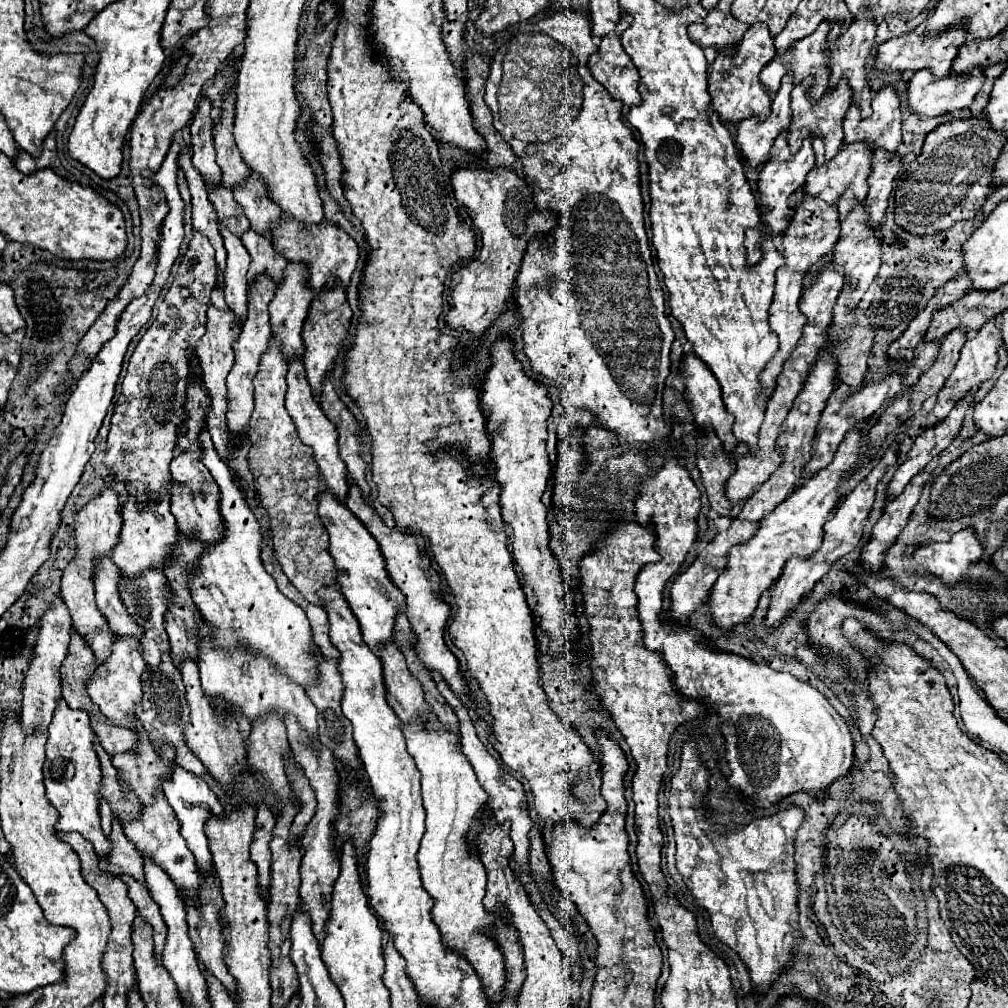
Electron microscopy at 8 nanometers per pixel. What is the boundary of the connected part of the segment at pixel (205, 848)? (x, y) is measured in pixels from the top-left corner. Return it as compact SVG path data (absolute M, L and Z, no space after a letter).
M176 767L172 777L168 781L164 781L164 795L166 795L168 803L172 805L176 817L180 821L180 833L186 839L188 849L196 857L196 867L200 871L200 877L208 879L214 873L214 859L212 859L212 853L210 853L210 841L208 841L208 837L204 833L204 827L206 827L208 819L224 815L222 803L218 801L218 797L210 791L210 787L200 777L188 773L188 771L180 769L180 767Z

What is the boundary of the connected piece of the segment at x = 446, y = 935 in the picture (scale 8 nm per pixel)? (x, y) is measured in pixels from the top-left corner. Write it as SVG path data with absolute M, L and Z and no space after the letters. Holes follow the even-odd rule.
M430 715L426 717L426 725L412 723L404 725L404 737L408 745L408 753L414 757L418 771L422 773L422 799L424 799L424 809L426 809L426 833L420 843L418 851L418 865L420 865L420 875L424 889L434 897L434 907L432 907L432 917L436 925L442 931L442 939L446 945L458 949L462 955L468 957L468 961L474 965L474 969L480 973L480 979L484 981L484 989L488 993L488 1001L496 997L496 989L504 985L504 963L502 963L502 953L498 951L496 943L486 937L484 929L496 921L496 915L484 909L484 895L486 895L486 871L480 863L478 855L472 855L472 847L466 843L466 831L470 827L472 817L478 813L480 805L486 803L486 791L476 779L476 773L468 759L464 757L460 749L460 741L454 733L448 733L448 729L438 721L438 717ZM434 725L434 731L428 731L428 727Z

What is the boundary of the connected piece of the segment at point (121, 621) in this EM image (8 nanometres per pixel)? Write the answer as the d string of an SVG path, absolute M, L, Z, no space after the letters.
M104 557L94 573L96 583L96 603L100 605L100 611L108 617L110 629L120 637L144 637L144 627L136 623L136 619L128 613L126 605L120 599L120 583L122 573L112 565L110 557Z

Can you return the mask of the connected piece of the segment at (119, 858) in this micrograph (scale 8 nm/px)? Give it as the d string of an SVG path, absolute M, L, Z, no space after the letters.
M116 821L112 825L112 855L108 859L108 871L110 873L124 873L130 877L136 877L138 883L146 885L146 877L144 877L144 859L136 853L136 849L132 849L132 843L124 837L122 825Z

